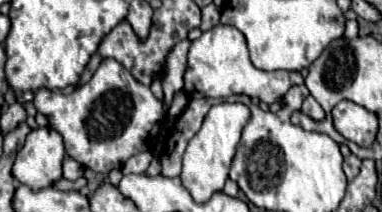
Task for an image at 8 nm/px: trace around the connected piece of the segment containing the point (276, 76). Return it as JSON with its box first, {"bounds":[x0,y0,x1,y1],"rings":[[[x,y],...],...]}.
{"bounds":[183,25,303,105],"rings":[[[217,25],[205,31],[199,39],[191,41],[191,49],[187,55],[187,71],[183,75],[183,81],[185,81],[185,93],[189,97],[201,95],[201,97],[221,99],[235,93],[243,93],[247,97],[257,97],[259,101],[271,105],[271,103],[281,103],[293,85],[303,83],[303,77],[301,73],[295,71],[277,70],[273,73],[265,73],[255,69],[253,63],[249,61],[249,51],[243,33],[233,29],[231,25]]]}

